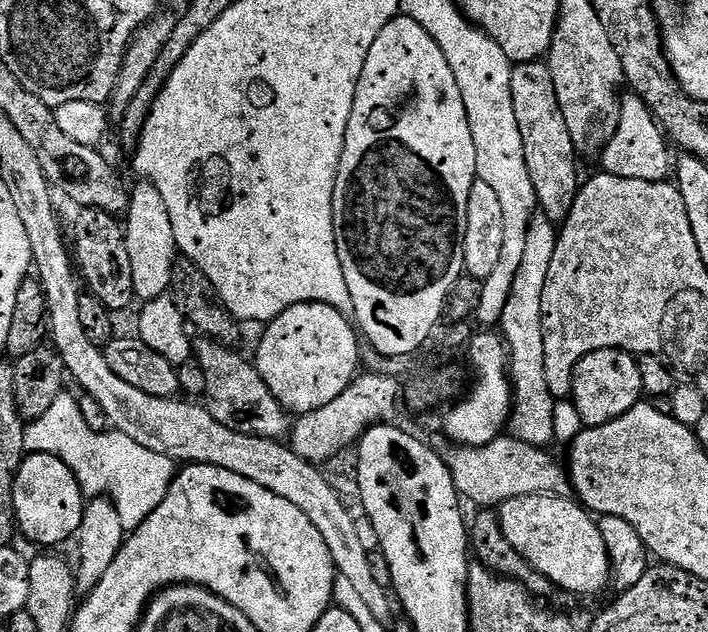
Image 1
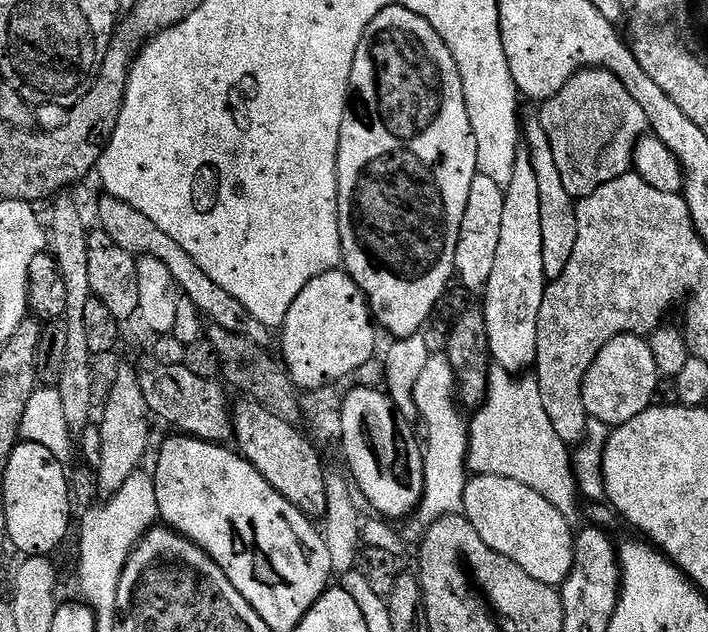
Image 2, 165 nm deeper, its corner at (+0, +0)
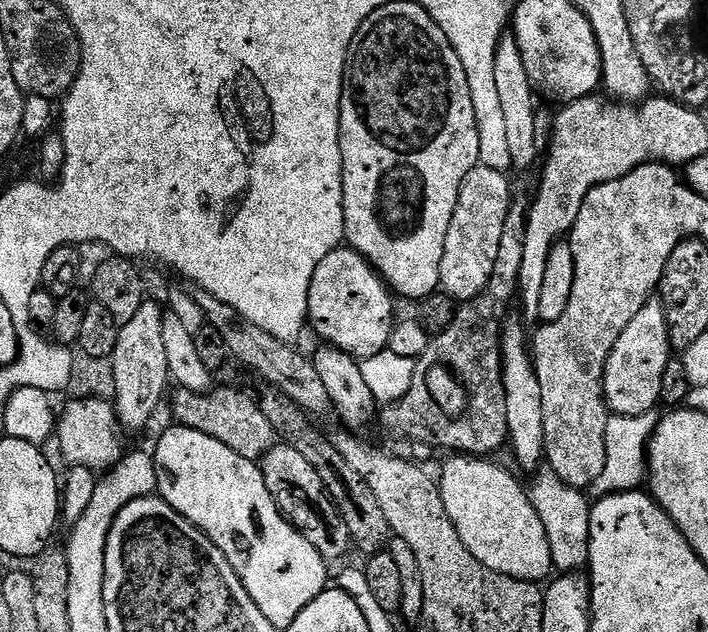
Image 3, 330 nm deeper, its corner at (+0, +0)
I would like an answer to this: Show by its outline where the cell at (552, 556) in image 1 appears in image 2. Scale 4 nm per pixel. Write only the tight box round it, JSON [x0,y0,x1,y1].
[463,475,576,586]

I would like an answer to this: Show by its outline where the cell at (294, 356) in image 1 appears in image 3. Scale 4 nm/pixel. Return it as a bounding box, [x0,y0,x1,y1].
[308,246,394,361]

